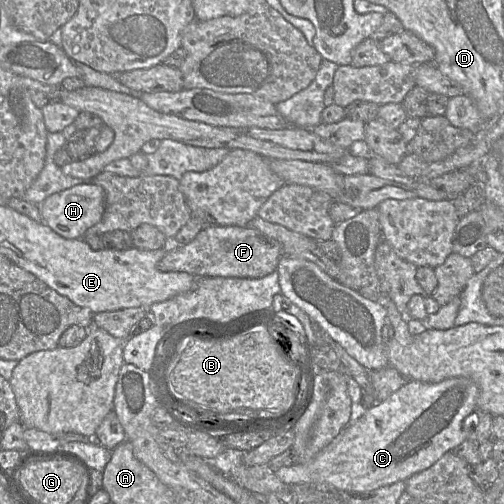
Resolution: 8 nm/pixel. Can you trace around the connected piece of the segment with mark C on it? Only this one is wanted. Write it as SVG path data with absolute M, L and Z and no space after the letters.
M466 377L448 378L438 383L406 382L380 403L359 411L353 421L310 462L279 468L275 474L288 486L323 486L338 492L363 494L379 487L406 481L412 475L431 467L446 452L467 438L464 419L476 409L478 388Z

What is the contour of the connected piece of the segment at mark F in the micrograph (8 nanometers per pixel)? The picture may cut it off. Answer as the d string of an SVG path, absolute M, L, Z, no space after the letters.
M205 225L190 243L169 251L158 263L162 272L187 272L196 277L262 278L277 269L282 245L250 226Z

